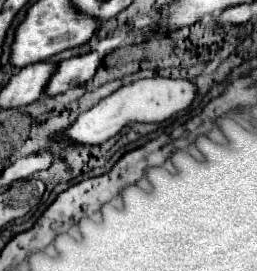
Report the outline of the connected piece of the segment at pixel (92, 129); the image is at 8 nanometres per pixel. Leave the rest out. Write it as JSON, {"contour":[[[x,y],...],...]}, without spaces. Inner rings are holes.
{"contour":[[[158,76],[158,78],[136,80],[132,84],[118,88],[112,96],[100,100],[94,108],[80,114],[78,120],[70,128],[66,128],[62,136],[68,136],[70,142],[78,142],[78,144],[104,144],[108,138],[118,134],[128,124],[168,120],[170,116],[190,108],[196,94],[198,94],[198,86],[192,80],[184,80],[184,78],[176,80],[176,78]]]}

